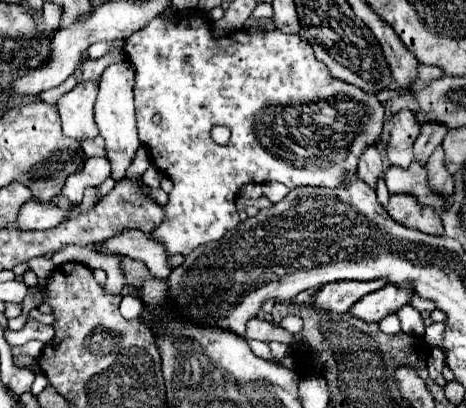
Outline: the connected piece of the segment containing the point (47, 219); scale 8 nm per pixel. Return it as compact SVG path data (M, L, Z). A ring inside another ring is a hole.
M30 200L20 208L16 226L20 230L46 230L58 226L62 220L66 220L68 212L60 210L54 202L42 202L42 200Z

